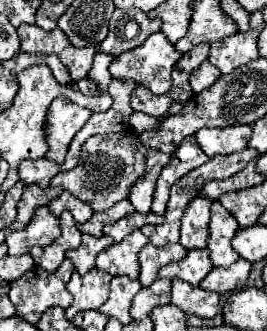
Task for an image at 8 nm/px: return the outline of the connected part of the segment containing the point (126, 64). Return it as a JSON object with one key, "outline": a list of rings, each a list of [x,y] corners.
{"outline":[[[157,31],[143,45],[121,53],[109,65],[109,71],[115,79],[131,79],[137,85],[143,83],[161,95],[171,89],[171,69],[179,59],[181,53],[163,37],[163,31]]]}

